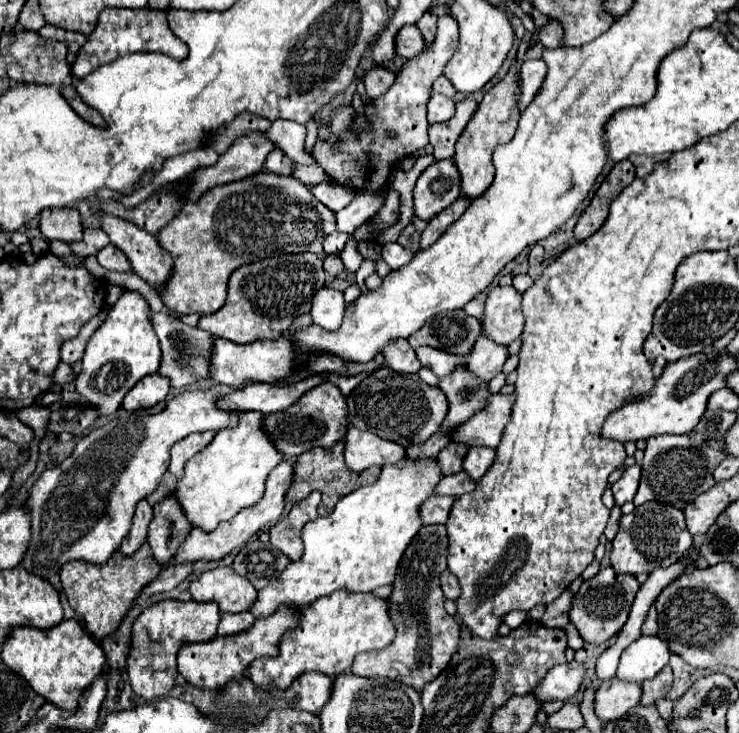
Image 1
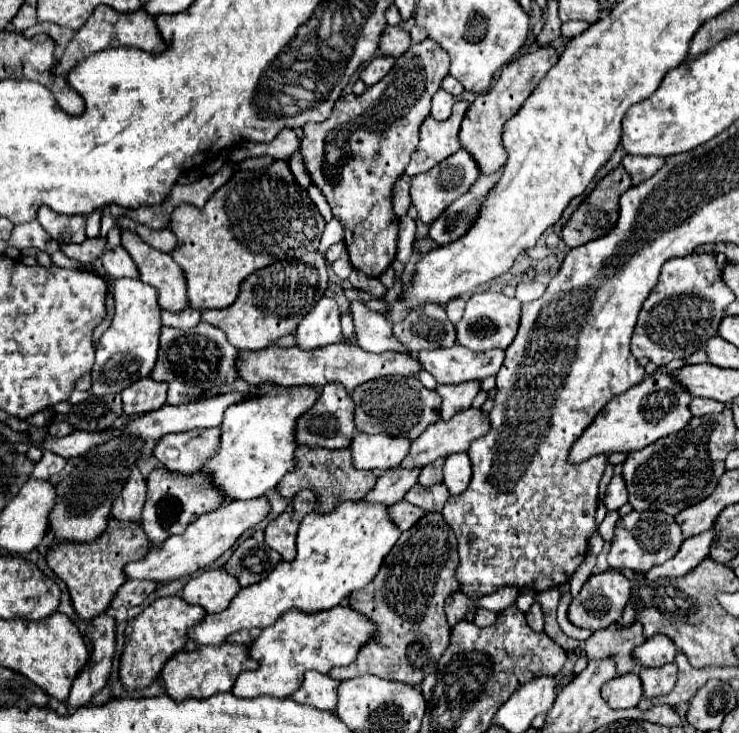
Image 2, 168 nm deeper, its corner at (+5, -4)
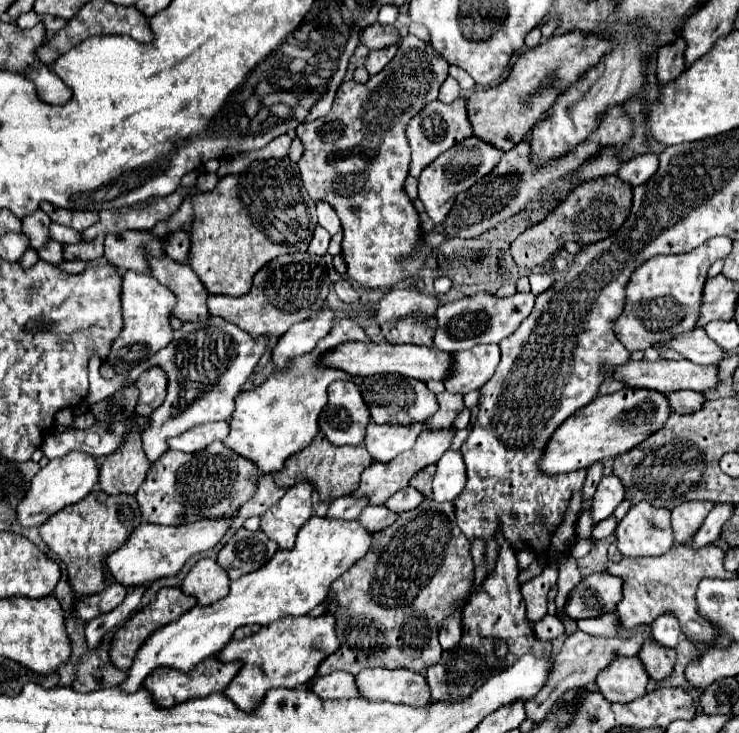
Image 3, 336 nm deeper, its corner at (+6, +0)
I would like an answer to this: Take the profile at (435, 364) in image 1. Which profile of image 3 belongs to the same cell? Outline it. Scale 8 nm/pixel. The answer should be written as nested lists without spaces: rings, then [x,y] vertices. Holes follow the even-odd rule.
[[[476,345],[468,351],[450,353],[452,365],[444,379],[446,391],[450,393],[470,393],[480,389],[496,371],[500,361],[498,345]]]

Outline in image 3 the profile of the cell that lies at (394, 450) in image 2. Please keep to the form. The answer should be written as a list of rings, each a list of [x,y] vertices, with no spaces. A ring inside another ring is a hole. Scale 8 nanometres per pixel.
[[[370,423],[366,427],[366,437],[364,437],[364,445],[368,449],[368,453],[372,455],[374,461],[386,463],[390,459],[394,459],[396,455],[408,451],[410,447],[414,447],[420,431],[424,425],[410,425],[410,427],[394,427],[394,425],[376,425]]]

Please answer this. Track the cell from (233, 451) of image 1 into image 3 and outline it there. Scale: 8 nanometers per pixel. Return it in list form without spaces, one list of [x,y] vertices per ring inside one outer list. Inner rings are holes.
[[[340,319],[334,323],[332,331],[318,343],[310,355],[292,359],[286,369],[274,371],[260,387],[242,391],[236,397],[236,409],[230,417],[230,435],[224,439],[224,445],[244,459],[252,461],[258,467],[260,475],[274,475],[284,469],[288,457],[306,449],[318,433],[318,415],[326,405],[326,389],[338,379],[350,379],[360,385],[362,377],[350,377],[338,369],[326,369],[318,365],[318,359],[324,351],[344,343],[344,341],[370,341],[364,329],[350,319]]]

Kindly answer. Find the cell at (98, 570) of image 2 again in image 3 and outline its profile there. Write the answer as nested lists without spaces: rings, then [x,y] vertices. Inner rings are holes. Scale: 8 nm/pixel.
[[[92,491],[86,499],[64,507],[58,515],[52,515],[40,527],[40,537],[66,563],[74,595],[84,597],[104,591],[104,587],[114,581],[108,573],[106,559],[126,543],[130,533],[140,527],[140,523],[140,509],[132,495],[110,497],[102,491]]]

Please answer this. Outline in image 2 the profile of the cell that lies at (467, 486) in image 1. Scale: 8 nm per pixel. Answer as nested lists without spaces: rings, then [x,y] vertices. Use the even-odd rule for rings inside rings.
[[[415,485],[405,495],[405,501],[421,507],[423,511],[441,511],[447,499],[449,499],[449,493],[447,493],[447,487],[443,485],[435,485],[435,487]]]

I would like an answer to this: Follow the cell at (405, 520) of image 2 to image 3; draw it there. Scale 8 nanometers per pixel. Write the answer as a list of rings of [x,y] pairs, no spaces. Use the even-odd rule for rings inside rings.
[[[368,505],[362,515],[358,517],[358,521],[370,529],[370,531],[382,531],[386,527],[390,527],[396,521],[398,513],[390,511],[386,505]]]

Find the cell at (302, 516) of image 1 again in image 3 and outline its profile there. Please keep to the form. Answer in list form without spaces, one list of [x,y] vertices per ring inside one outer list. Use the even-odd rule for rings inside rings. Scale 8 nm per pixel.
[[[296,483],[286,495],[262,515],[260,529],[278,543],[280,549],[292,549],[296,531],[312,517],[312,485]]]

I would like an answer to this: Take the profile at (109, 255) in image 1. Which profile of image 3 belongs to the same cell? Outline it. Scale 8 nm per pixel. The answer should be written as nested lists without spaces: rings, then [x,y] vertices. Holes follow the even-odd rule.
[[[124,231],[122,235],[106,235],[104,257],[122,271],[150,273],[146,253],[164,255],[164,239],[156,239],[150,231]]]

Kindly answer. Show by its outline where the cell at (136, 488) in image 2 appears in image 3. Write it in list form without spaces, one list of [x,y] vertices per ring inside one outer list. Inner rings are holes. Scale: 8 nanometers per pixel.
[[[138,431],[130,435],[126,445],[116,453],[108,455],[100,469],[100,489],[106,495],[128,493],[134,495],[142,485],[146,473],[150,469],[150,461],[146,459],[140,443]]]

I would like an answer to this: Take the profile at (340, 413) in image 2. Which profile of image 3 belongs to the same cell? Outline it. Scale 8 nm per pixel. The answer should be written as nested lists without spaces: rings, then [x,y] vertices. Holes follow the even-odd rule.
[[[336,381],[328,387],[328,403],[320,413],[318,427],[336,447],[360,445],[370,413],[354,381]]]

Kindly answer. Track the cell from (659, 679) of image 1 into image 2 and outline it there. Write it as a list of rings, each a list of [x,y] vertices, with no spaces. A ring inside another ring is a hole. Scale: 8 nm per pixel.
[[[669,663],[663,667],[641,667],[639,677],[643,681],[643,697],[655,699],[667,695],[677,681],[677,665]]]

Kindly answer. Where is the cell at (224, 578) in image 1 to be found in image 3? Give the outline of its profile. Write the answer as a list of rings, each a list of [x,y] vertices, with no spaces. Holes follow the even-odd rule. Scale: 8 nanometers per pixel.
[[[200,559],[182,581],[182,591],[196,597],[200,605],[212,605],[224,599],[228,587],[230,579],[214,559]]]

